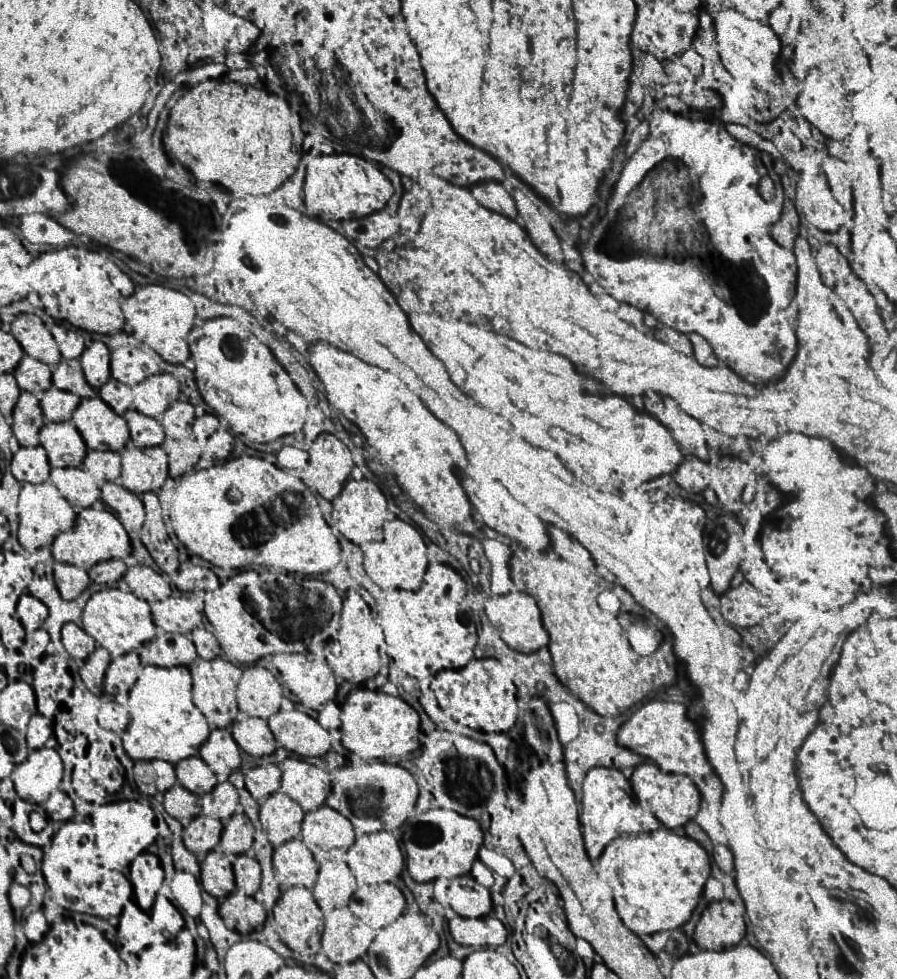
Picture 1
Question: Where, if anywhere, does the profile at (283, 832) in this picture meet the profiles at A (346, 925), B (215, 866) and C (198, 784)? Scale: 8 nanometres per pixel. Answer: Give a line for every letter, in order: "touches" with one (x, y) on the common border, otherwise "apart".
A: apart
B: apart
C: apart

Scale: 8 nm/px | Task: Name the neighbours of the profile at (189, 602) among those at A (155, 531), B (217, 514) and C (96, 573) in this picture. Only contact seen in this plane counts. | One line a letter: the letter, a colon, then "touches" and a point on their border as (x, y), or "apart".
A: apart
B: apart
C: apart

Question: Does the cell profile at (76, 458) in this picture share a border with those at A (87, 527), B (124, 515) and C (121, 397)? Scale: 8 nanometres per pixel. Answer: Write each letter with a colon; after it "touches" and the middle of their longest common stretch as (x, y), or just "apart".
A: apart
B: apart
C: apart

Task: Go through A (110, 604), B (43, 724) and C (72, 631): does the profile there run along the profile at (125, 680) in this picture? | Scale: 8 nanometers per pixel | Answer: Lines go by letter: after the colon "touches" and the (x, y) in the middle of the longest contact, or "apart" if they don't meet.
A: touches (124, 653)
B: apart
C: apart

